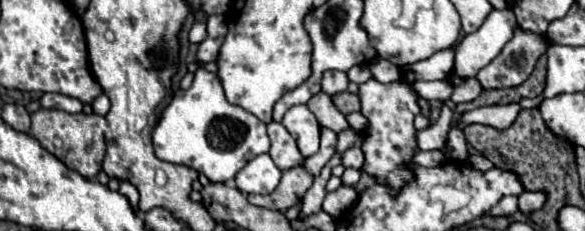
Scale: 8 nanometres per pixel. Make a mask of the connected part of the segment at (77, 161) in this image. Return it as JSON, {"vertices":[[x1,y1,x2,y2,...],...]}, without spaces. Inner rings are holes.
{"vertices":[[37,110,31,114,31,136,39,140,39,144,51,152,57,160,61,160,69,170,79,172,83,178,91,180,101,172,103,154,105,154,105,140,103,132,107,122,103,116,97,114,69,114,63,110]]}

